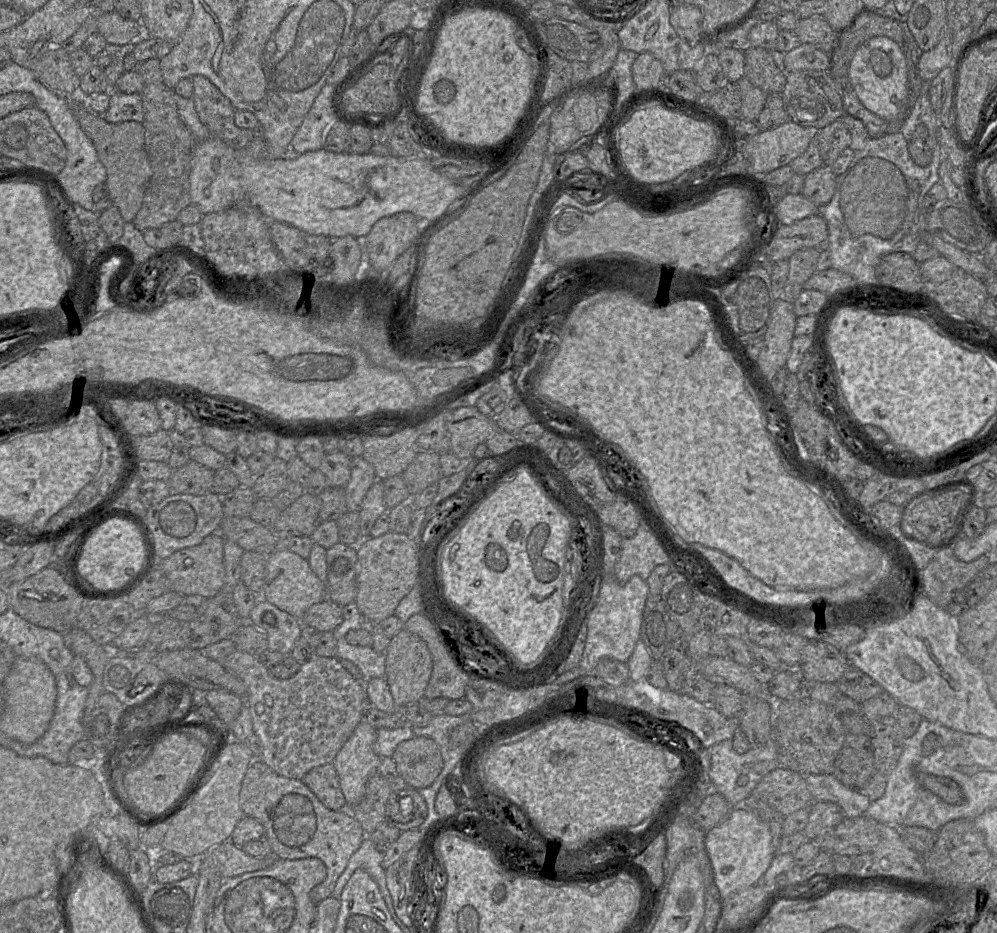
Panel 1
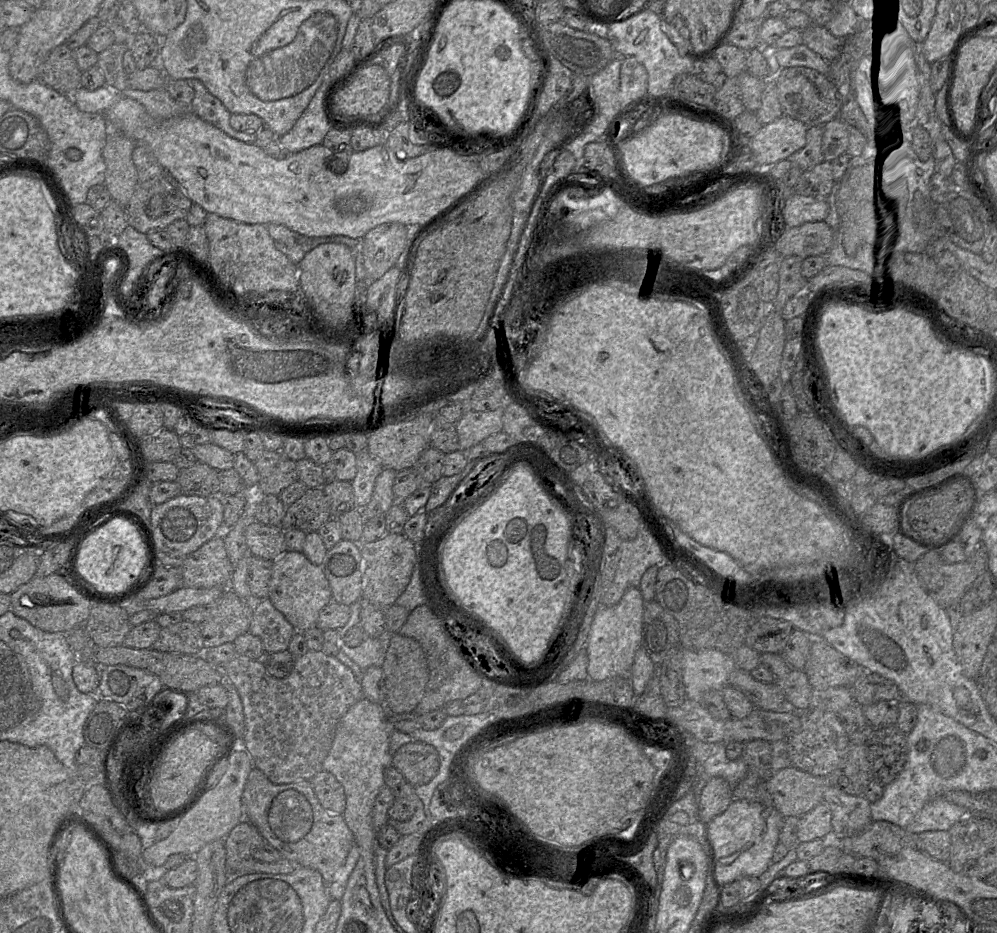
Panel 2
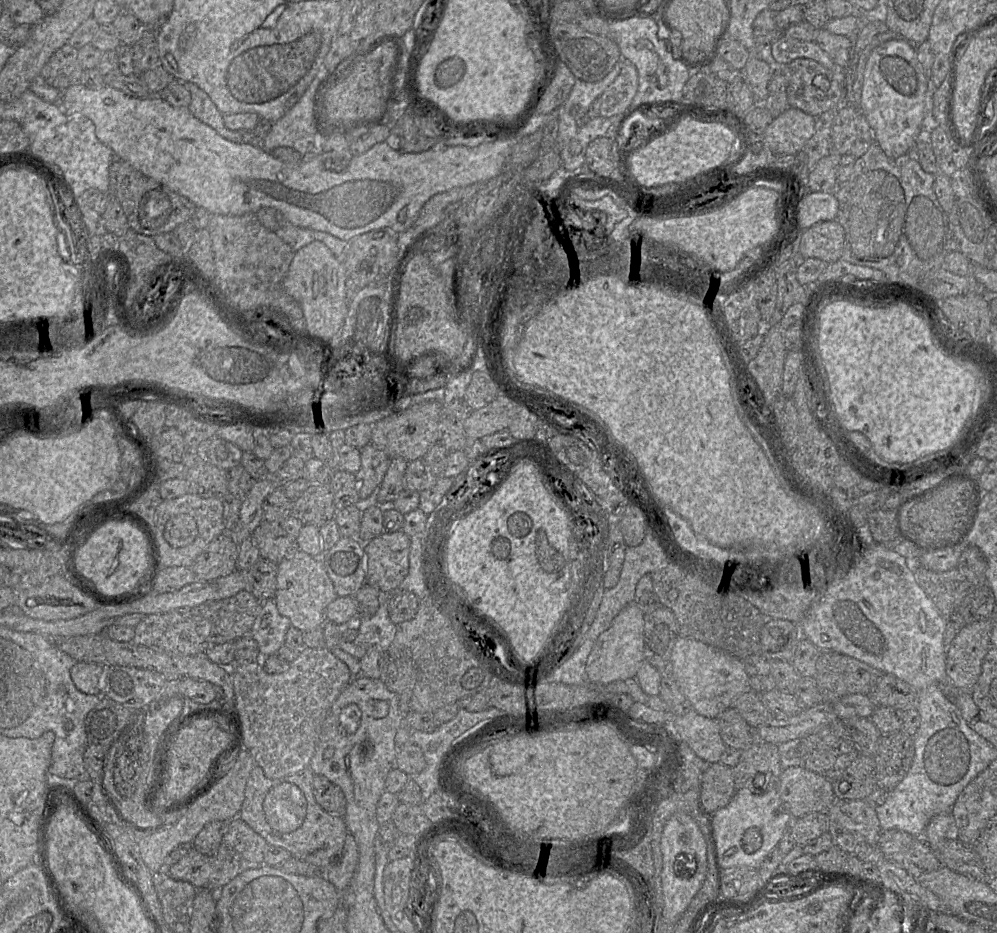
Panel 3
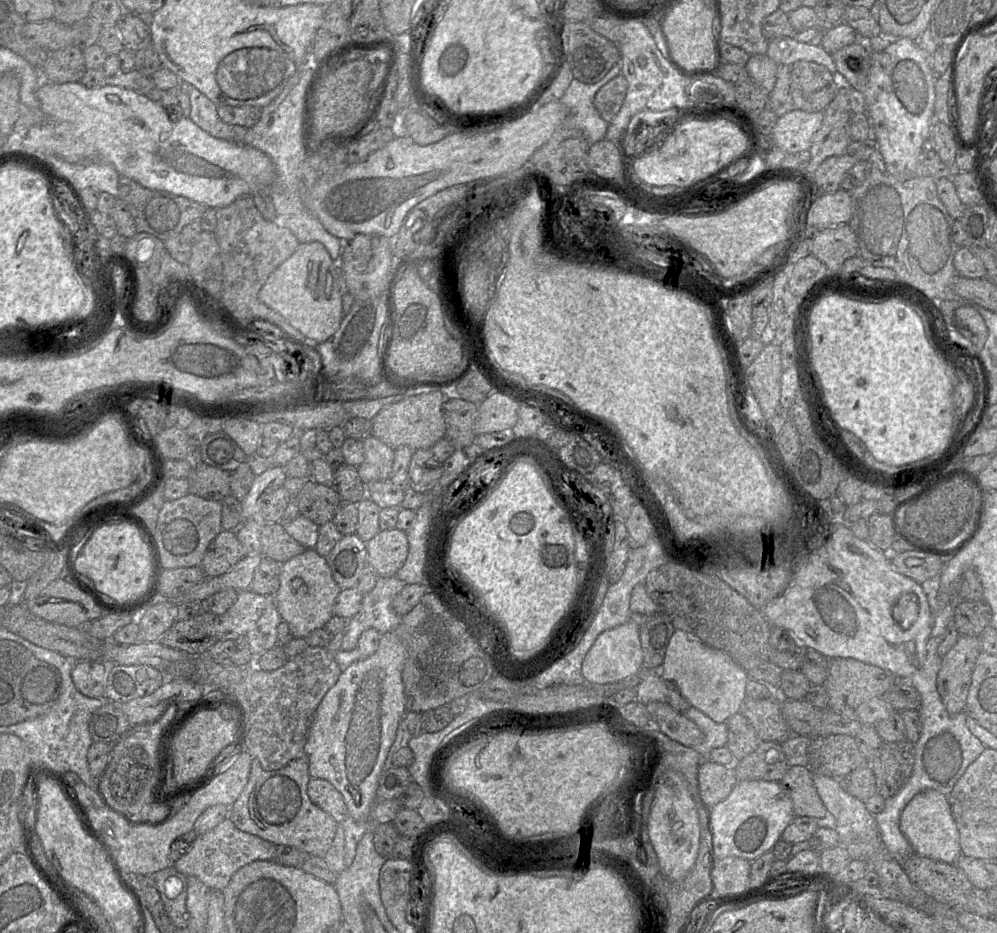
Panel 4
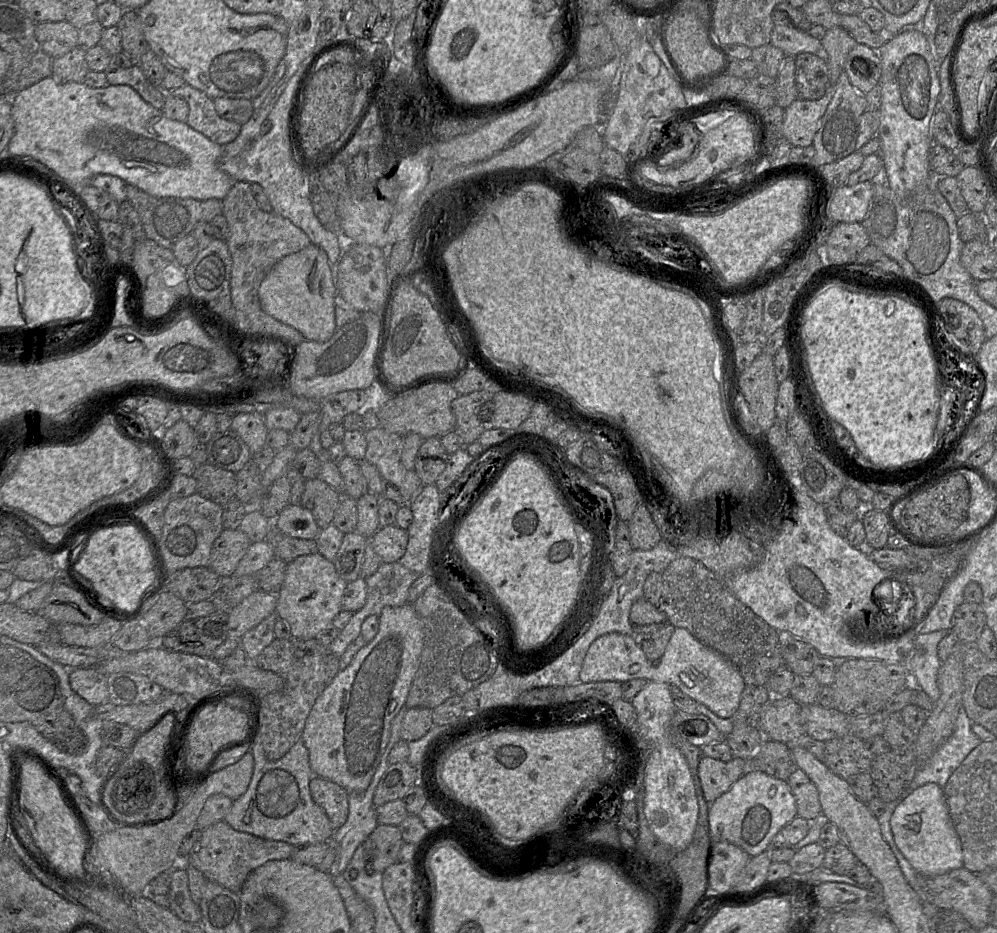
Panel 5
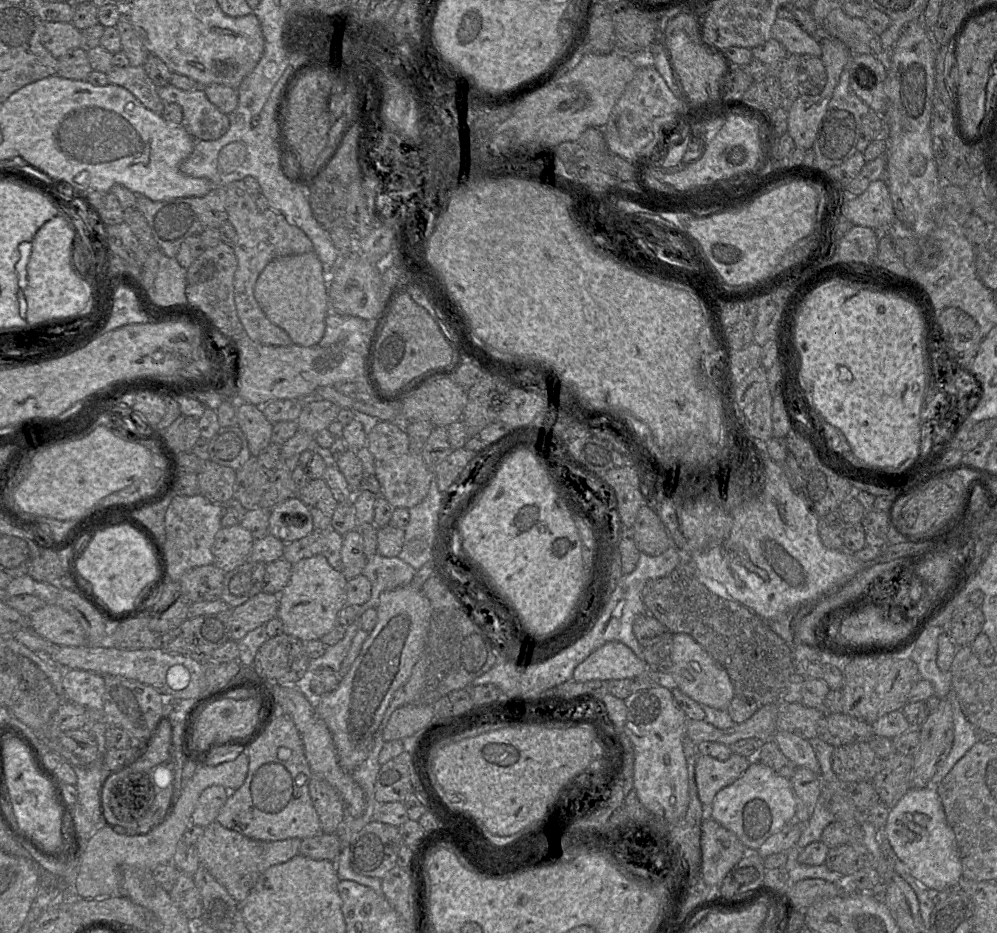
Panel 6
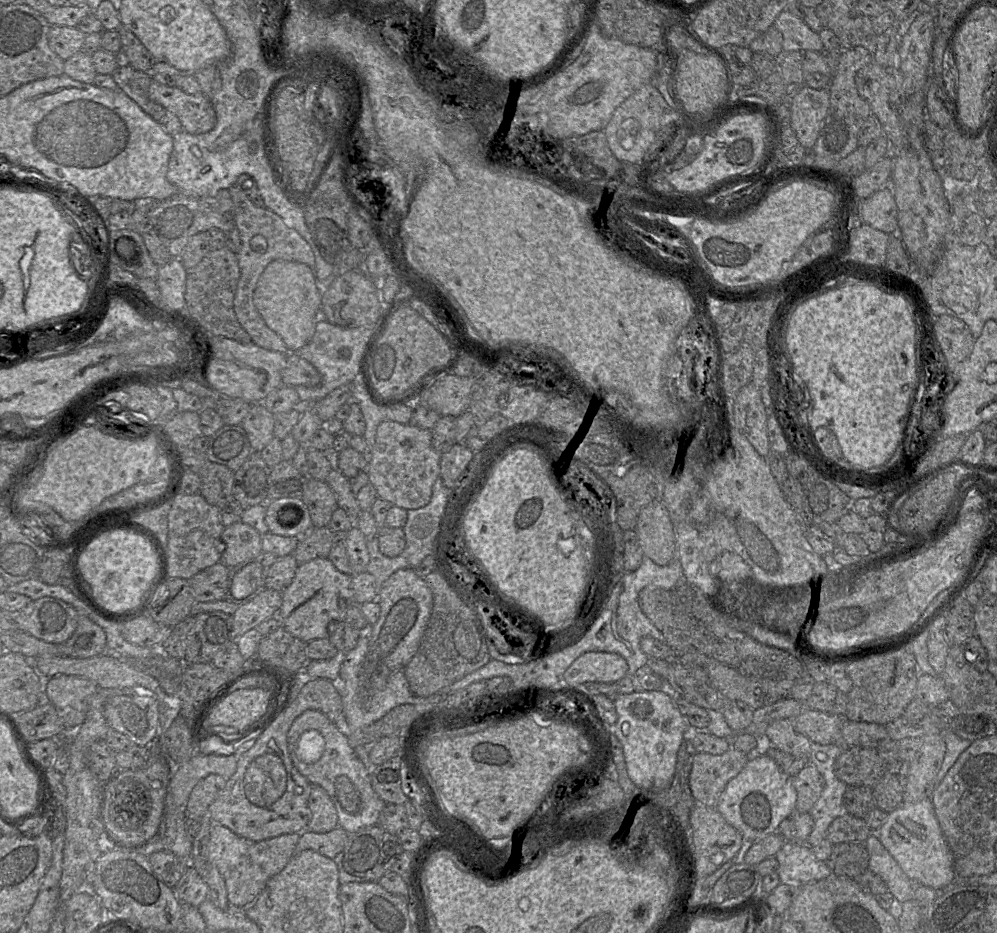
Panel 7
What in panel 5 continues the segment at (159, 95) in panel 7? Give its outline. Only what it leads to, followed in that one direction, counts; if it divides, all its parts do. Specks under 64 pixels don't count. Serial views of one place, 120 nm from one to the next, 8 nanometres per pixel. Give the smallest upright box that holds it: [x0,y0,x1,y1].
[166,83,241,146]

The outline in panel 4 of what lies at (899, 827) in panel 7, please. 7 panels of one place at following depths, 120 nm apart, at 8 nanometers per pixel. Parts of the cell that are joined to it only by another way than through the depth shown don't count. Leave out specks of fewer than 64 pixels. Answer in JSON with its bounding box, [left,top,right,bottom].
[899,789,961,864]

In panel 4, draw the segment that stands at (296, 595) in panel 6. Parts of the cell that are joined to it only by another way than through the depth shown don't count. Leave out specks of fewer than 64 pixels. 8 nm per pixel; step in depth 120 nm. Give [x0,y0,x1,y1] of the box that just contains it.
[273,549,342,638]

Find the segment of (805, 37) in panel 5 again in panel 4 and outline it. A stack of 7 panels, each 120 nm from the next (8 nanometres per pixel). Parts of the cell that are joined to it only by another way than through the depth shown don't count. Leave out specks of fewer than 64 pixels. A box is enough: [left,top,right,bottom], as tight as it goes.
[766,36,836,73]

